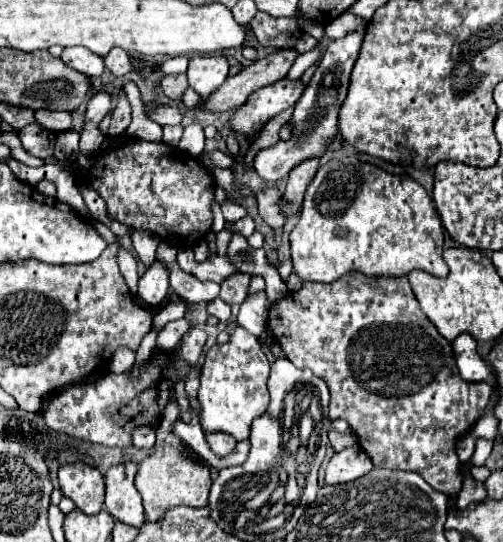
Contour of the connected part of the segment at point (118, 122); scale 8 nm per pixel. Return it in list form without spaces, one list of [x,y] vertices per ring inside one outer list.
[[[122,92],[120,98],[118,98],[118,108],[112,112],[112,124],[110,124],[110,130],[108,130],[108,136],[120,136],[126,132],[128,124],[132,120],[132,114],[130,114],[130,102],[126,98],[126,94]]]

